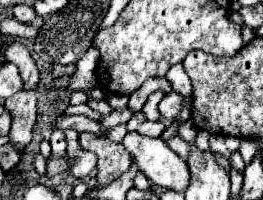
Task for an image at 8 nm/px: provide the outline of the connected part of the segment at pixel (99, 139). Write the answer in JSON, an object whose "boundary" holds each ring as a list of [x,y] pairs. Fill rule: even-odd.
{"boundary":[[[80,134],[80,146],[86,150],[92,150],[98,156],[98,184],[110,184],[120,174],[124,174],[130,168],[130,154],[124,150],[122,144],[112,142],[104,136],[94,134]]]}

